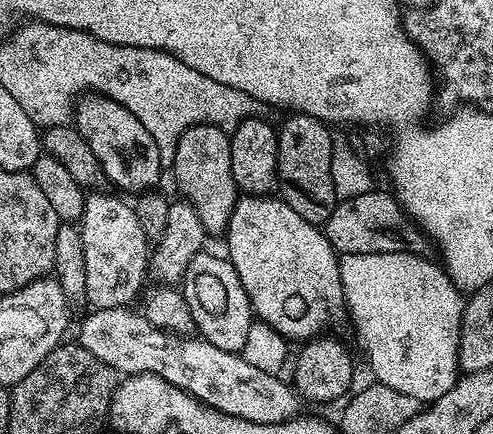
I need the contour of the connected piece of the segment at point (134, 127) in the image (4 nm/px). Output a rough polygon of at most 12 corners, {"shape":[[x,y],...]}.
{"shape":[[87,93],[76,128],[109,185],[153,191],[156,140],[124,104]]}

